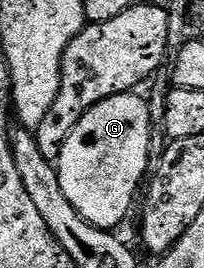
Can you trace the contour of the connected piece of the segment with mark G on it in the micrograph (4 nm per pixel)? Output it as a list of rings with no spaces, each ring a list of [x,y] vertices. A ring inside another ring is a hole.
[[[130,91],[91,107],[91,111],[79,119],[75,131],[67,135],[67,143],[63,143],[63,151],[55,162],[59,187],[63,187],[63,195],[67,195],[71,207],[75,207],[87,223],[113,231],[128,215],[137,188],[139,193],[150,172],[149,131],[146,101]]]

